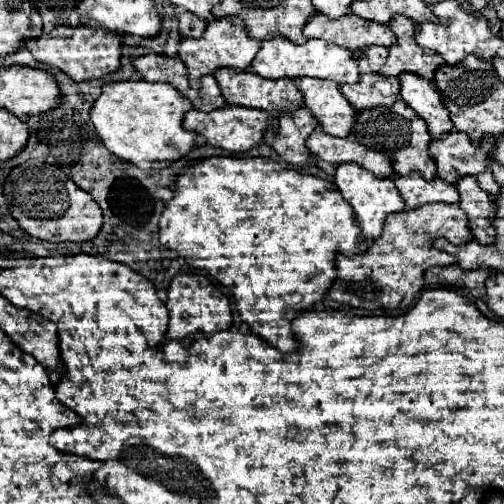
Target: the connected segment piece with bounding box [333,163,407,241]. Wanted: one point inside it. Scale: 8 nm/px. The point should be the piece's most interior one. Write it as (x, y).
(373, 199)

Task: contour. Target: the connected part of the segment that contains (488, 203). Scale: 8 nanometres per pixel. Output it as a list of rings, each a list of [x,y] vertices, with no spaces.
[[[477,177],[459,179],[455,187],[461,193],[459,205],[469,215],[469,227],[475,233],[477,241],[481,245],[491,245],[495,241],[495,227],[491,225],[497,217],[495,199],[477,185]]]

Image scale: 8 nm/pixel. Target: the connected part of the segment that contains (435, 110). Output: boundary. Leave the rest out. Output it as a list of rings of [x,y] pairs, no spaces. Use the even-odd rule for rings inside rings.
[[[399,75],[401,99],[429,125],[433,139],[453,131],[453,123],[447,107],[433,81],[425,81],[419,75]]]

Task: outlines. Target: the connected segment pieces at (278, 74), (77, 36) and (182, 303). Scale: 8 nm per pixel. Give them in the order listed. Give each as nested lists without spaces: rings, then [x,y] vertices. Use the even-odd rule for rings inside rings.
[[[265,39],[261,43],[261,51],[253,59],[251,71],[267,79],[317,77],[317,79],[335,81],[337,85],[359,81],[357,57],[351,51],[345,51],[343,47],[337,47],[323,39],[309,39],[305,45],[295,45],[295,43],[289,43],[287,39]]]
[[[87,25],[81,27],[55,27],[51,35],[43,33],[41,39],[25,41],[25,47],[33,53],[33,57],[45,65],[51,65],[55,69],[61,69],[67,73],[73,81],[91,81],[101,79],[107,73],[115,73],[119,69],[121,61],[121,37],[105,29],[91,29]]]
[[[177,273],[169,285],[167,291],[167,309],[171,315],[169,321],[169,337],[189,337],[195,333],[217,333],[225,331],[233,323],[229,299],[209,283],[207,277],[189,275],[189,273]]]

